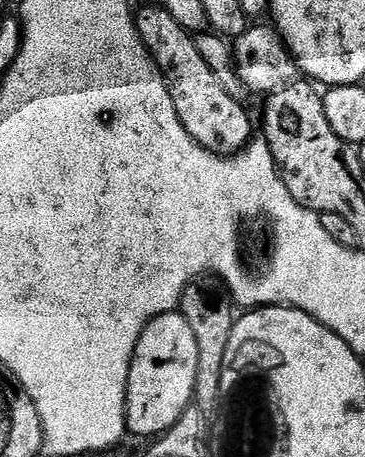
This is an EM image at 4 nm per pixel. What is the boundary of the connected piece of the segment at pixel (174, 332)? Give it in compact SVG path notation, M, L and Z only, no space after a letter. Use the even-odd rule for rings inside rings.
M180 311L168 312L159 318L155 318L143 330L143 334L139 338L139 342L133 351L133 361L129 363L129 381L127 382L127 390L125 391L125 422L130 433L133 432L137 436L153 436L160 437L175 426L175 422L179 422L179 418L194 403L194 392L196 390L196 374L199 370L199 346L196 344L195 334L192 333L191 326L187 326L187 322L181 317Z

